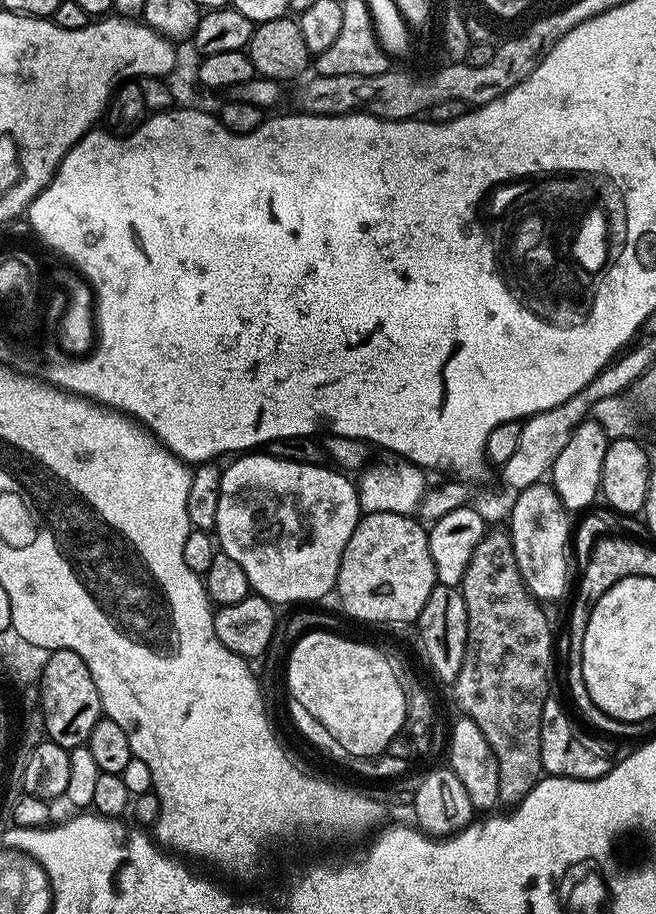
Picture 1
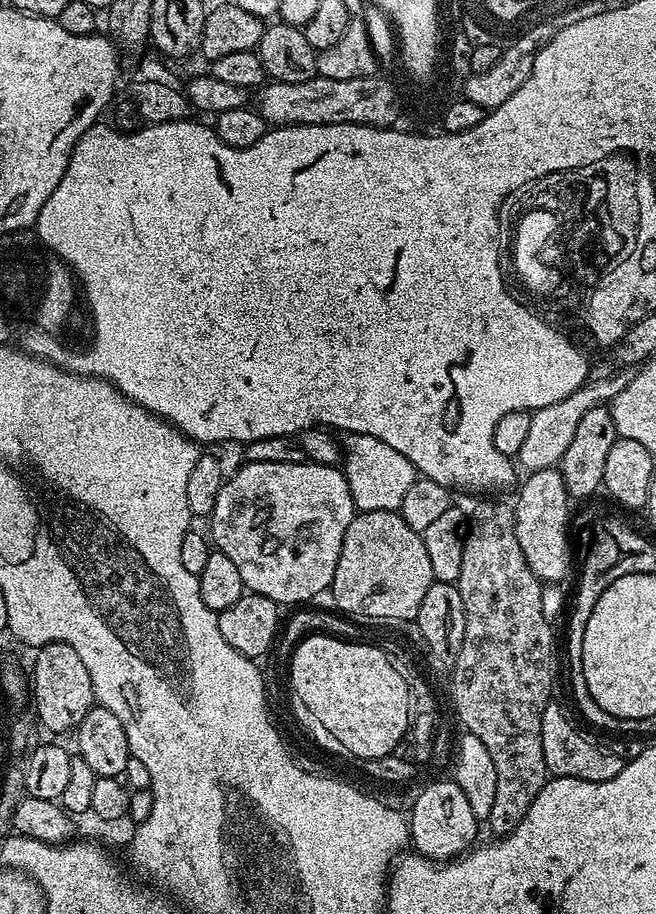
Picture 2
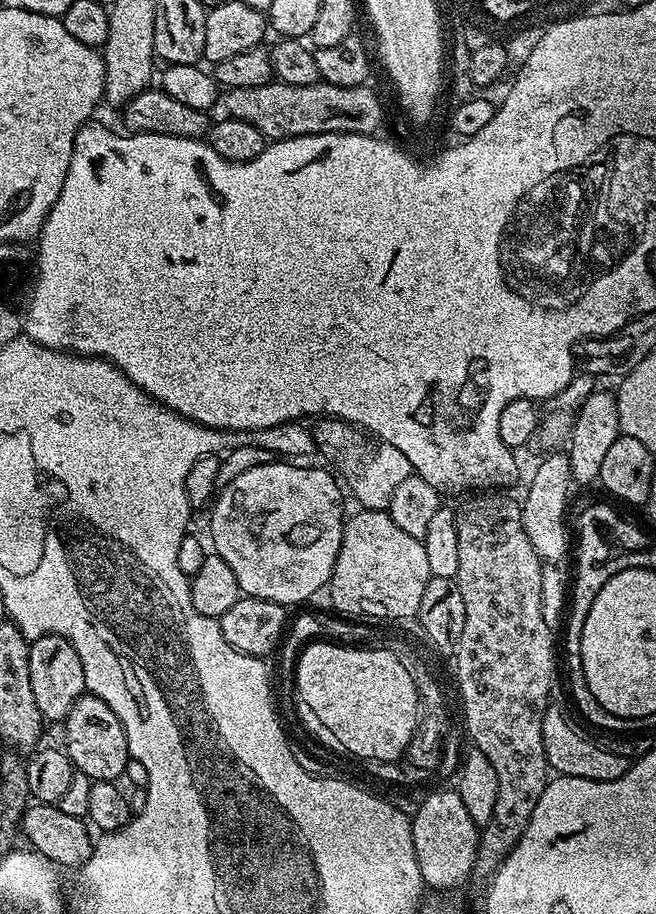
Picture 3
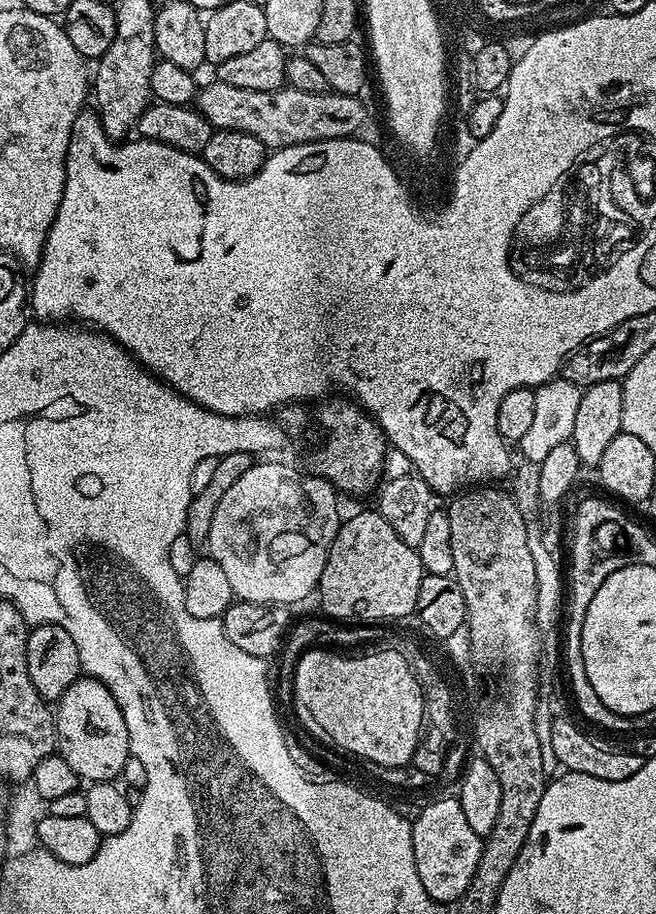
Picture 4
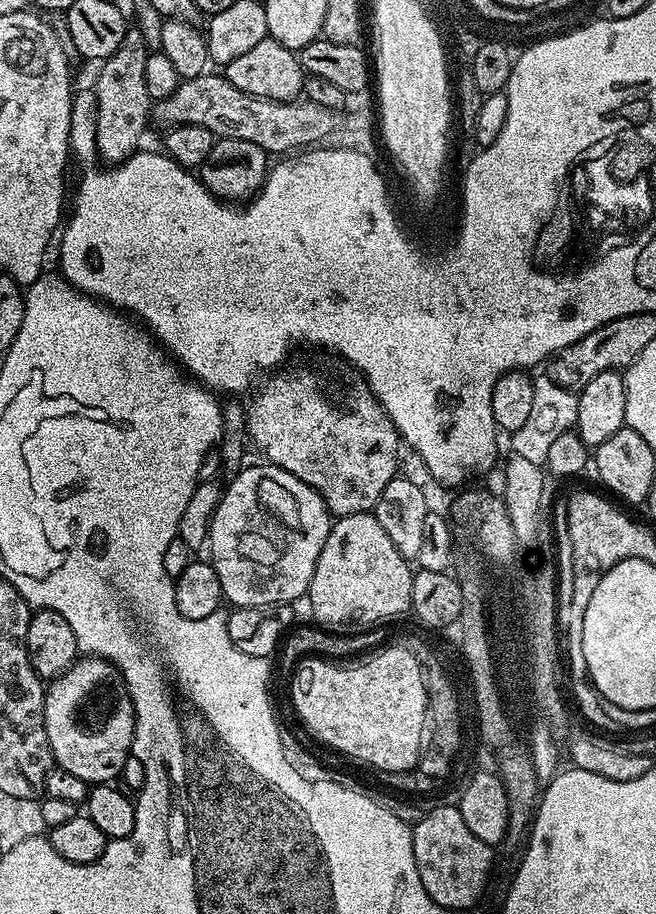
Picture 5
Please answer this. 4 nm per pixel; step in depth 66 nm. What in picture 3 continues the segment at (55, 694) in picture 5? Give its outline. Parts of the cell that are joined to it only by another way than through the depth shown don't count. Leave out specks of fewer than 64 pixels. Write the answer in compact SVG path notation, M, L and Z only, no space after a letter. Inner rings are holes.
M91 694L78 697L68 715L62 721L64 727L63 747L69 758L72 759L72 767L77 772L89 777L92 782L98 780L119 781L125 775L130 759L126 734L122 730L122 722L102 698Z

